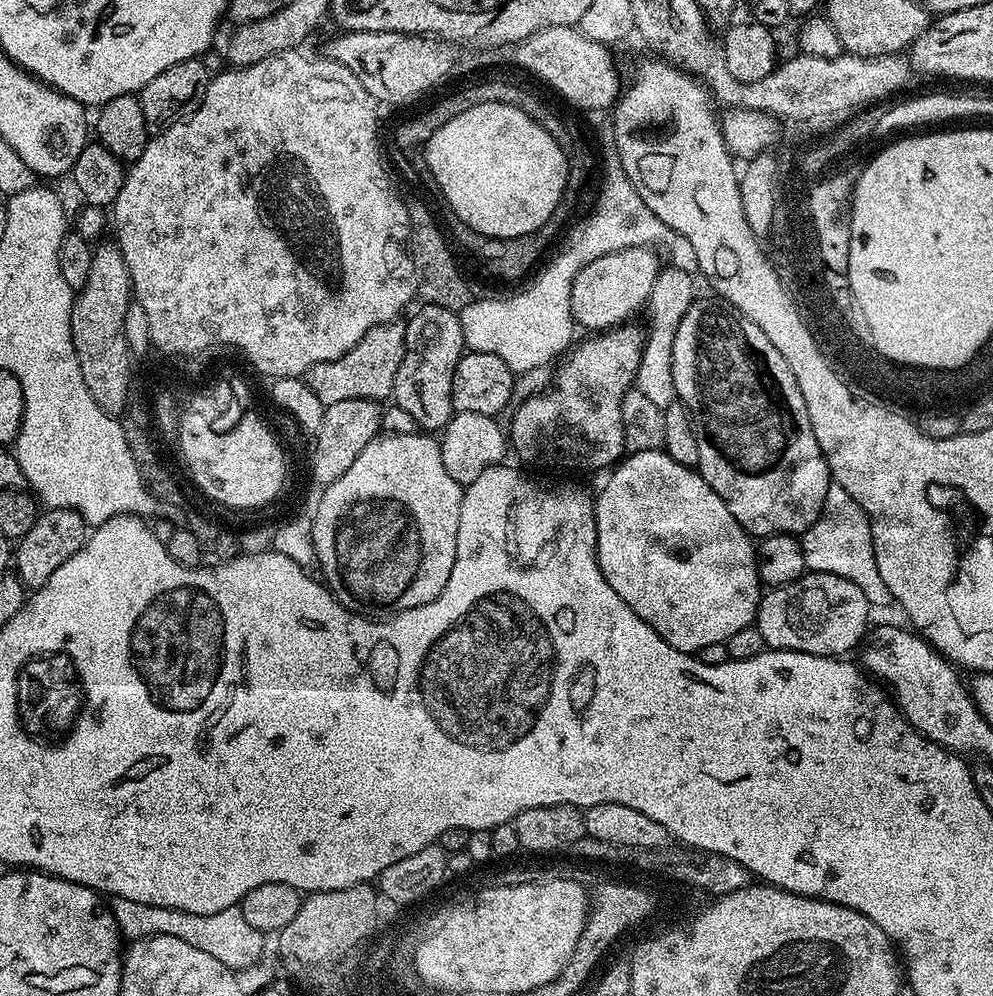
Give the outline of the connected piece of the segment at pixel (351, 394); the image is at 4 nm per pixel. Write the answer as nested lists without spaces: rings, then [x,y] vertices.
[[[389,322],[376,324],[342,358],[318,362],[306,373],[307,384],[315,397],[325,406],[346,402],[346,398],[366,398],[377,402],[387,401],[392,394],[398,366],[402,366],[404,353],[404,324]]]

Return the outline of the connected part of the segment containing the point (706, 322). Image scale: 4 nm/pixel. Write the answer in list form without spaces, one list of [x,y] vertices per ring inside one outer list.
[[[696,298],[689,306],[685,317],[678,325],[678,332],[674,337],[673,346],[673,376],[674,386],[679,403],[690,405],[696,437],[698,438],[698,471],[700,476],[726,502],[730,514],[742,525],[749,534],[756,538],[765,536],[777,536],[780,532],[789,534],[803,534],[818,518],[818,514],[824,505],[824,499],[828,493],[830,473],[828,463],[824,460],[822,450],[818,446],[818,438],[814,438],[814,430],[810,426],[810,414],[806,410],[806,398],[802,398],[802,390],[798,390],[798,382],[794,382],[794,373],[790,366],[786,366],[786,358],[778,354],[777,348],[746,318],[741,312],[736,311],[730,304],[715,302],[711,304],[708,300]]]

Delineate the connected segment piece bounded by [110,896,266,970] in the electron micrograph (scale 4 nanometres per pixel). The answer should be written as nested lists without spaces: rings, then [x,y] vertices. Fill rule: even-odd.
[[[115,897],[110,904],[116,925],[120,927],[121,937],[129,941],[145,940],[148,936],[169,936],[182,938],[182,942],[190,942],[190,946],[198,946],[198,950],[206,950],[218,962],[233,970],[251,969],[253,964],[262,960],[266,952],[265,933],[254,930],[246,918],[242,918],[240,907],[218,910],[218,914],[190,914],[173,908],[150,906],[146,902],[130,902],[130,898]]]

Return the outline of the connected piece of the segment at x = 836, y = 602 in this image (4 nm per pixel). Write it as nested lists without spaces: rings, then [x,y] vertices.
[[[808,572],[786,586],[768,588],[761,595],[754,627],[762,634],[765,645],[777,652],[805,652],[844,658],[849,655],[848,651],[851,648],[861,647],[870,628],[868,612],[870,613],[870,605],[866,594],[862,594],[862,590],[854,586],[854,582],[846,578],[838,578],[838,574]]]

